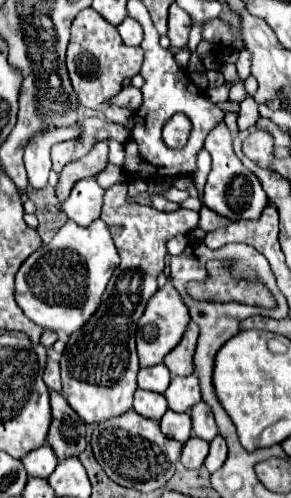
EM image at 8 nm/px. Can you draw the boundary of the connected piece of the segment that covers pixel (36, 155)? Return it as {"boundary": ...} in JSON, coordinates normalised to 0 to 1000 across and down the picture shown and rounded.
{"boundary":[[[265,253],[244,257],[162,257],[127,265],[100,289],[86,293],[86,337],[100,353],[100,369],[113,378],[148,378],[162,369],[162,353],[175,341],[175,297],[216,281],[258,277],[271,269]]]}

